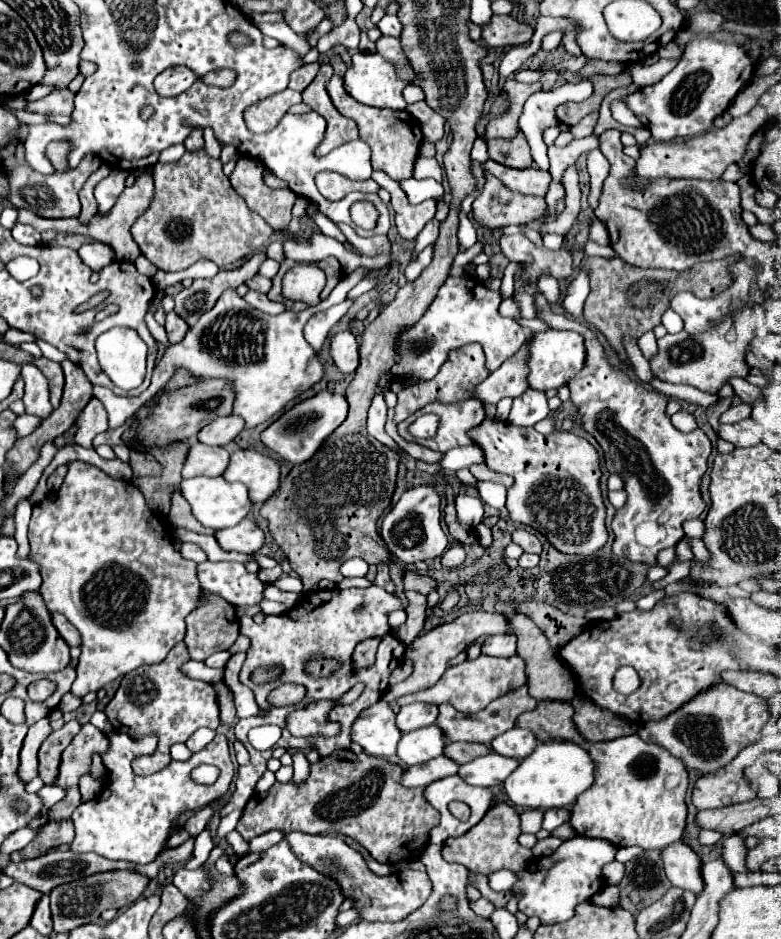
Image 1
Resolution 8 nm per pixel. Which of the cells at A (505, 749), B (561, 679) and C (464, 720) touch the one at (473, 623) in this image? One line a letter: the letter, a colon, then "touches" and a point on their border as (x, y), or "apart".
A: apart
B: touches (509, 622)
C: apart

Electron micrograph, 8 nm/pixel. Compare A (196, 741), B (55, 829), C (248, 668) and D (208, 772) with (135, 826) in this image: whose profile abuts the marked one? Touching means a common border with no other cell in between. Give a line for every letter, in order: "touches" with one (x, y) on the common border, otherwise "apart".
A: touches (205, 745)
B: touches (73, 830)
C: touches (232, 783)
D: touches (201, 783)

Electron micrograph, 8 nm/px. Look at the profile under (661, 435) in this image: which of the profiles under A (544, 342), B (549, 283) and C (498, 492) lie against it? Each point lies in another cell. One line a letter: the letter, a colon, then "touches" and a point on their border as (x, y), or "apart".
A: touches (584, 347)
B: touches (544, 296)
C: apart

